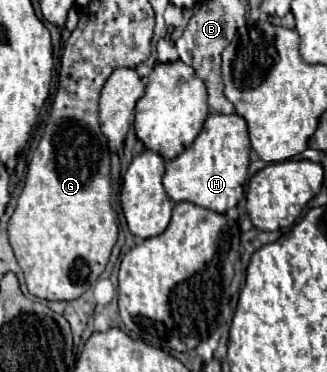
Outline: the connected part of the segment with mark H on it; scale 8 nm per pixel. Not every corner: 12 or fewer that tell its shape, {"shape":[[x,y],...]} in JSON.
{"shape":[[209,114],[163,186],[225,214],[245,192],[245,118]]}

